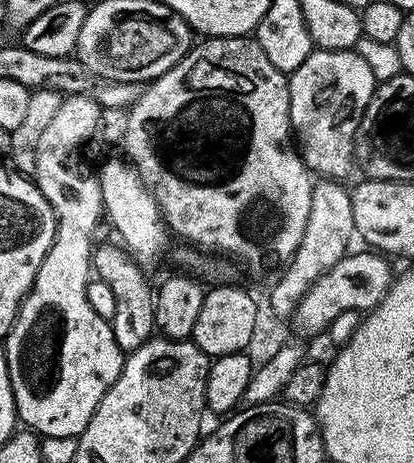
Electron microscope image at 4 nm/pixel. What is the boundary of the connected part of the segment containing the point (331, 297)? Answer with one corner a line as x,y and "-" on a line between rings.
374,250
365,251
351,251
344,258
340,258
336,266
332,266
314,280
314,284
294,307
292,321
294,320
296,331
303,332
306,336
314,336
317,332
324,331
337,316
342,316
345,312
365,314
381,302
394,283
396,272
390,269
391,261
385,255

